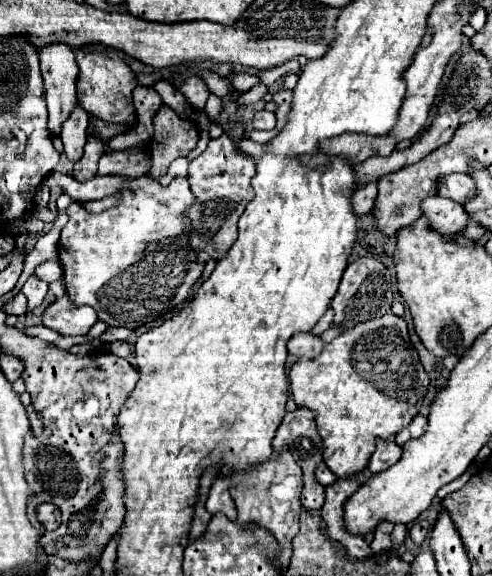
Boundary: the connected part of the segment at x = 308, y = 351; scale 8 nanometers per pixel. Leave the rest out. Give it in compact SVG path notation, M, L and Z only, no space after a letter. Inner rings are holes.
M305 331L305 333L295 333L289 341L289 353L295 357L315 357L319 355L319 351L323 349L323 339L319 335L315 335L313 331Z

